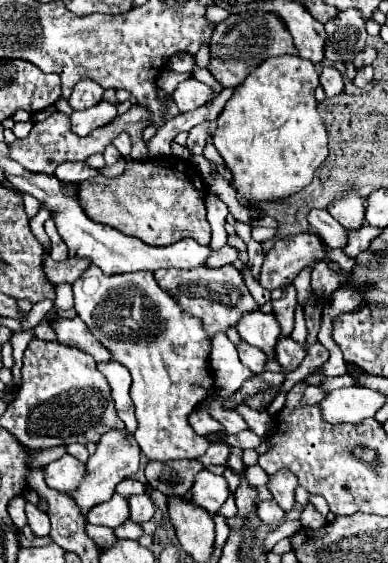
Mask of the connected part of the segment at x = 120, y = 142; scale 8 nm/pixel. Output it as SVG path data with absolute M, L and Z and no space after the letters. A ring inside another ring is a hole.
M119 134L119 136L113 140L113 146L115 146L123 156L127 156L127 154L131 152L131 148L133 148L133 142L131 142L129 134Z

